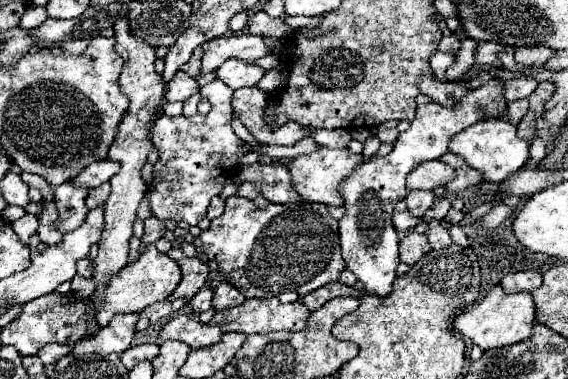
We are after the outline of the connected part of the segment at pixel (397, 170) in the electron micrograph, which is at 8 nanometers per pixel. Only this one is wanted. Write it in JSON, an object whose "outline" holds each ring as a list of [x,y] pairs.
{"outline":[[[489,80],[477,90],[469,90],[467,98],[461,98],[455,106],[445,108],[437,102],[429,102],[417,108],[415,120],[407,132],[401,132],[395,148],[377,160],[363,162],[343,184],[341,194],[345,198],[345,216],[339,220],[341,236],[341,256],[347,270],[351,270],[357,280],[363,284],[365,292],[371,296],[387,296],[393,290],[395,268],[399,264],[399,238],[391,222],[395,202],[407,196],[405,178],[407,174],[423,162],[439,160],[449,146],[449,140],[463,128],[485,120],[485,118],[502,118],[507,112],[507,103],[503,96],[503,84]]]}

